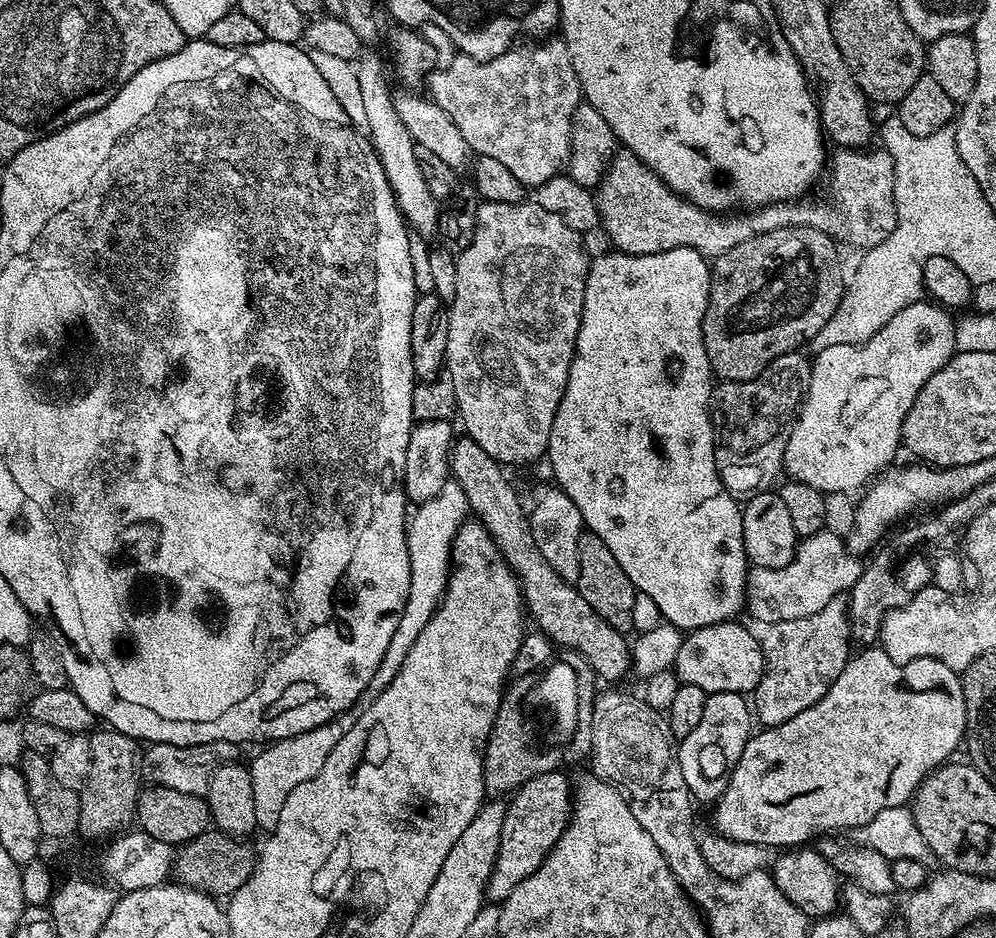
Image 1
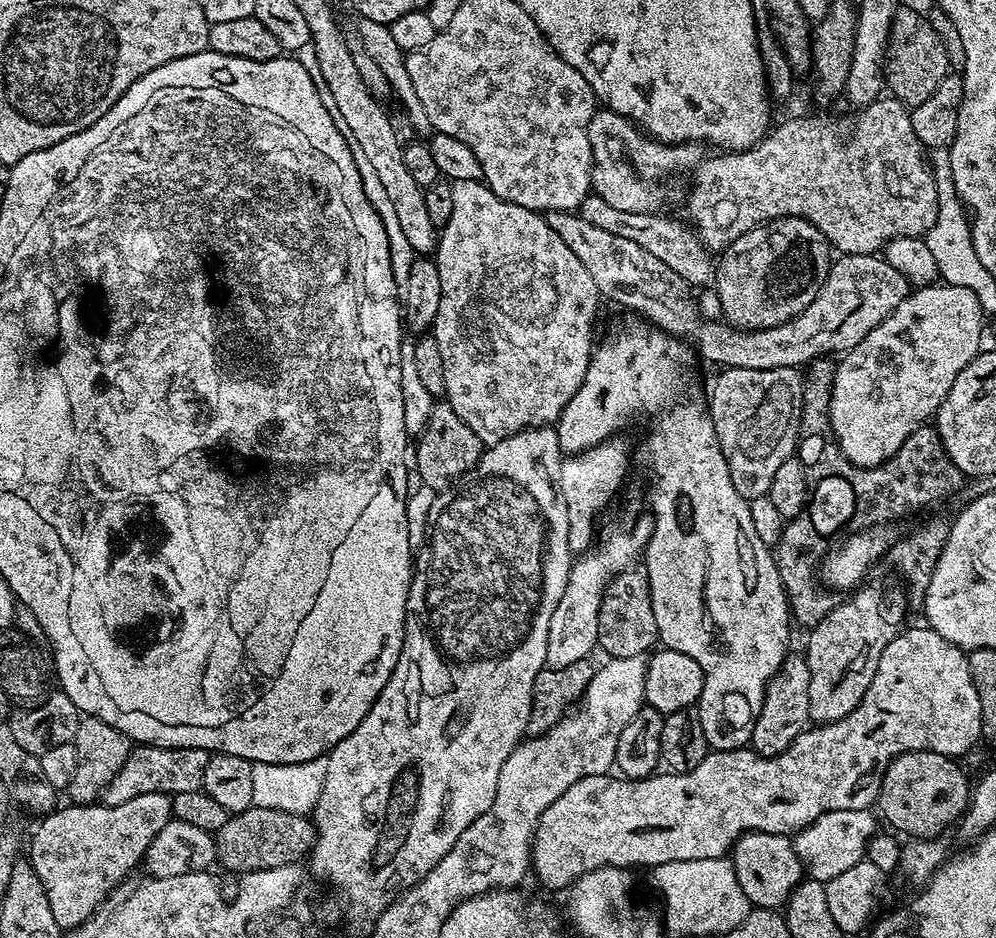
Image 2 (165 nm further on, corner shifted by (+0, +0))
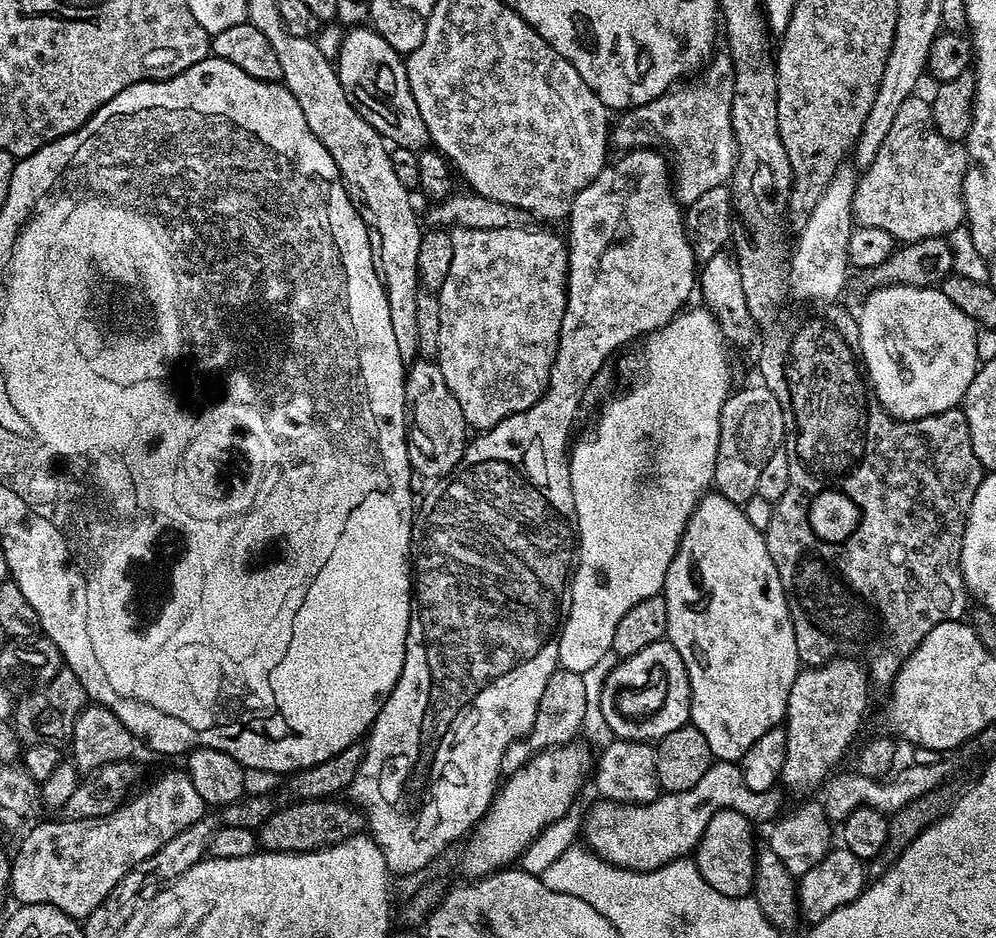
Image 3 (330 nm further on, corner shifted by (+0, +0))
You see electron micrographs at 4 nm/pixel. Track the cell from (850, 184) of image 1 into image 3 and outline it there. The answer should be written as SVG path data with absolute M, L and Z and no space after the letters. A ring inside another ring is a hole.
M915 94L906 98L902 106L899 107L896 121L892 127L890 127L890 132L886 135L886 140L882 142L877 157L874 158L873 164L866 169L862 176L862 198L864 194L865 208L863 223L869 228L881 228L882 230L886 230L900 242L925 240L926 238L934 238L935 236L947 237L949 232L954 231L955 228L961 227L966 220L964 215L964 179L968 173L968 165L970 163L968 149L963 143L947 140L943 134L936 131L935 127L929 126L932 124L932 110L929 101L927 99L923 100L920 96L920 94Z

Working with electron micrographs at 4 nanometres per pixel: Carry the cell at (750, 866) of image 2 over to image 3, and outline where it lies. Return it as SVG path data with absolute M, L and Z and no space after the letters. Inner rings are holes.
M727 808L710 818L710 826L706 826L702 838L696 843L696 868L718 894L746 896L753 891L757 845L752 844L752 829L754 824L748 817Z

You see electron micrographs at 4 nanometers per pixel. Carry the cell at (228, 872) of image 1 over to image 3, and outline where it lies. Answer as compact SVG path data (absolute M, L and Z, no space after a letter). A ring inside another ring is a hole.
M340 798L302 800L289 803L289 808L277 807L271 818L258 829L258 844L266 852L317 852L319 848L331 848L351 836L365 831L363 812L351 803L343 804Z

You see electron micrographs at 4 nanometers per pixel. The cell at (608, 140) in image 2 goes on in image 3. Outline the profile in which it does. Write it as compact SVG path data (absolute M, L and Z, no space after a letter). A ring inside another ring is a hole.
M717 51L712 59L707 61L706 67L699 73L698 79L700 81L690 85L689 88L673 87L671 90L663 92L657 100L637 104L635 108L627 109L621 115L624 117L617 124L615 121L610 128L610 144L613 149L650 148L667 153L670 157L670 172L674 177L676 199L684 206L693 204L696 199L702 197L702 194L714 187L727 185L730 181L728 179L734 176L738 168L736 134L732 129L732 99L736 82L732 57L727 51Z

